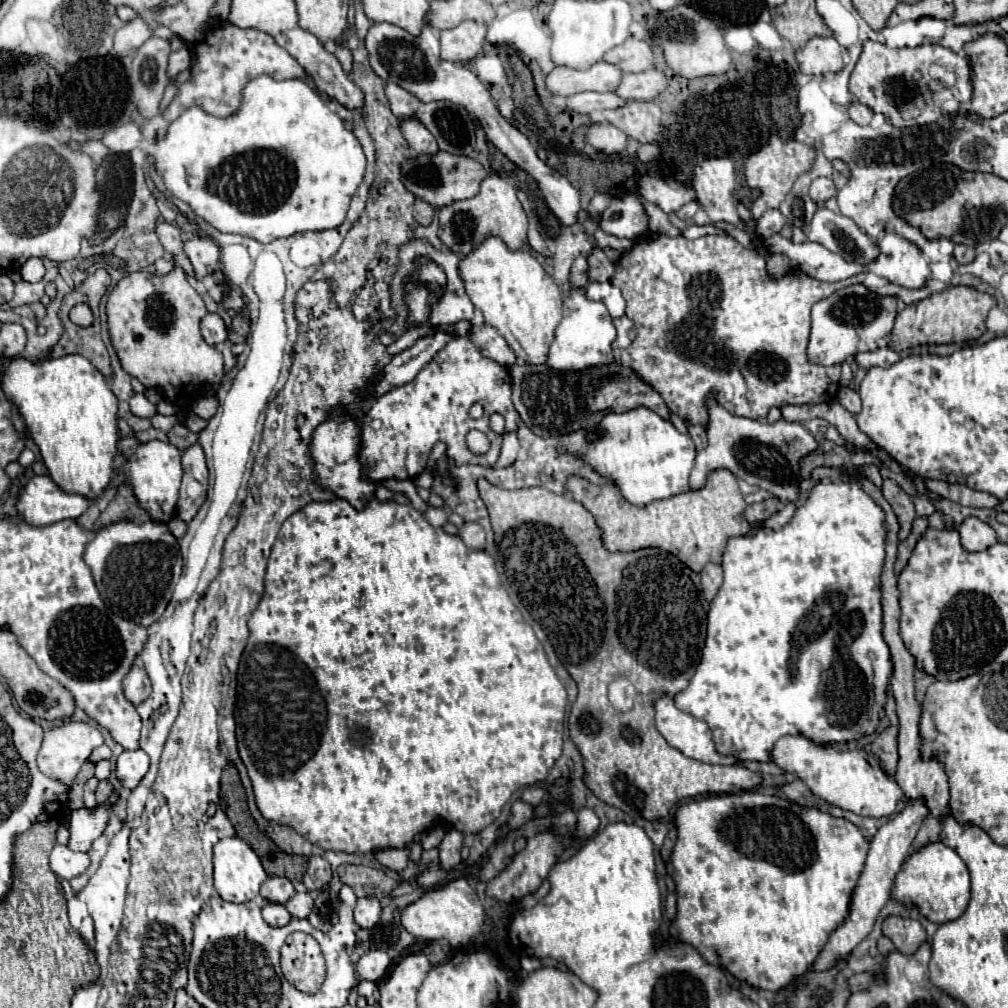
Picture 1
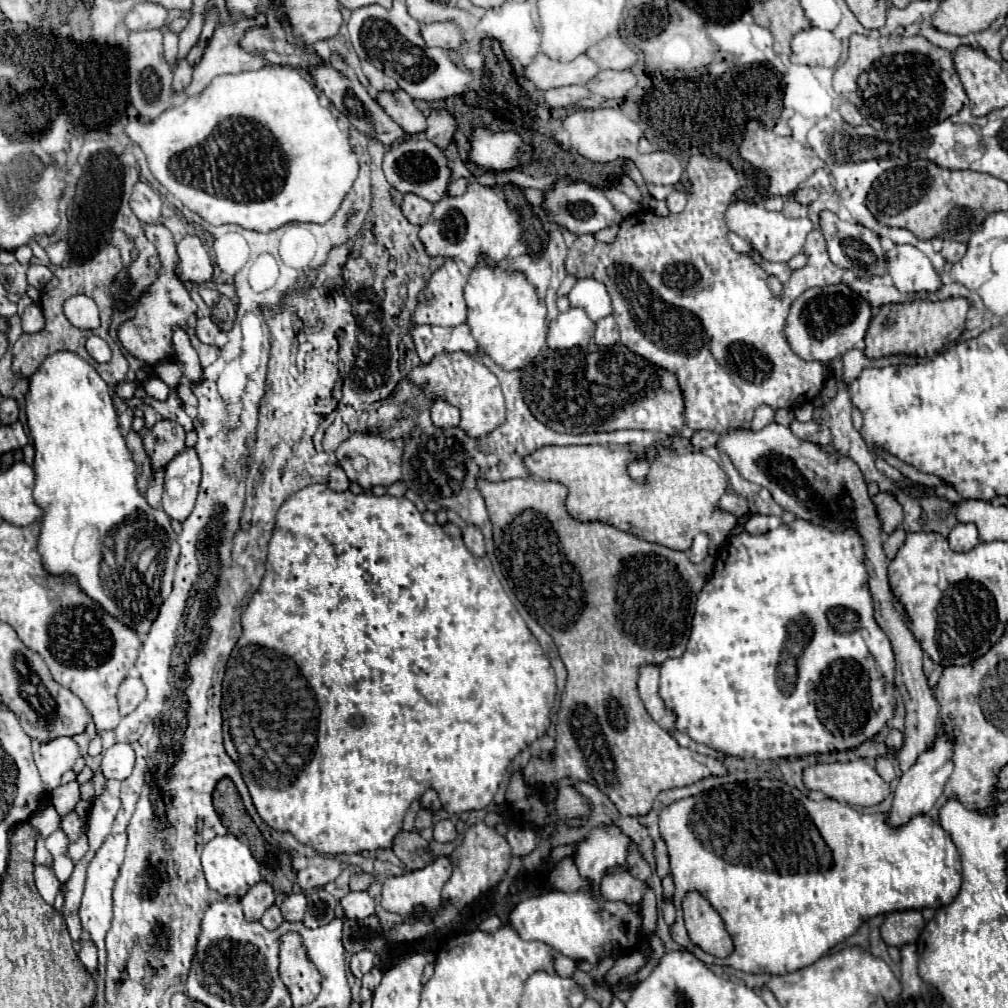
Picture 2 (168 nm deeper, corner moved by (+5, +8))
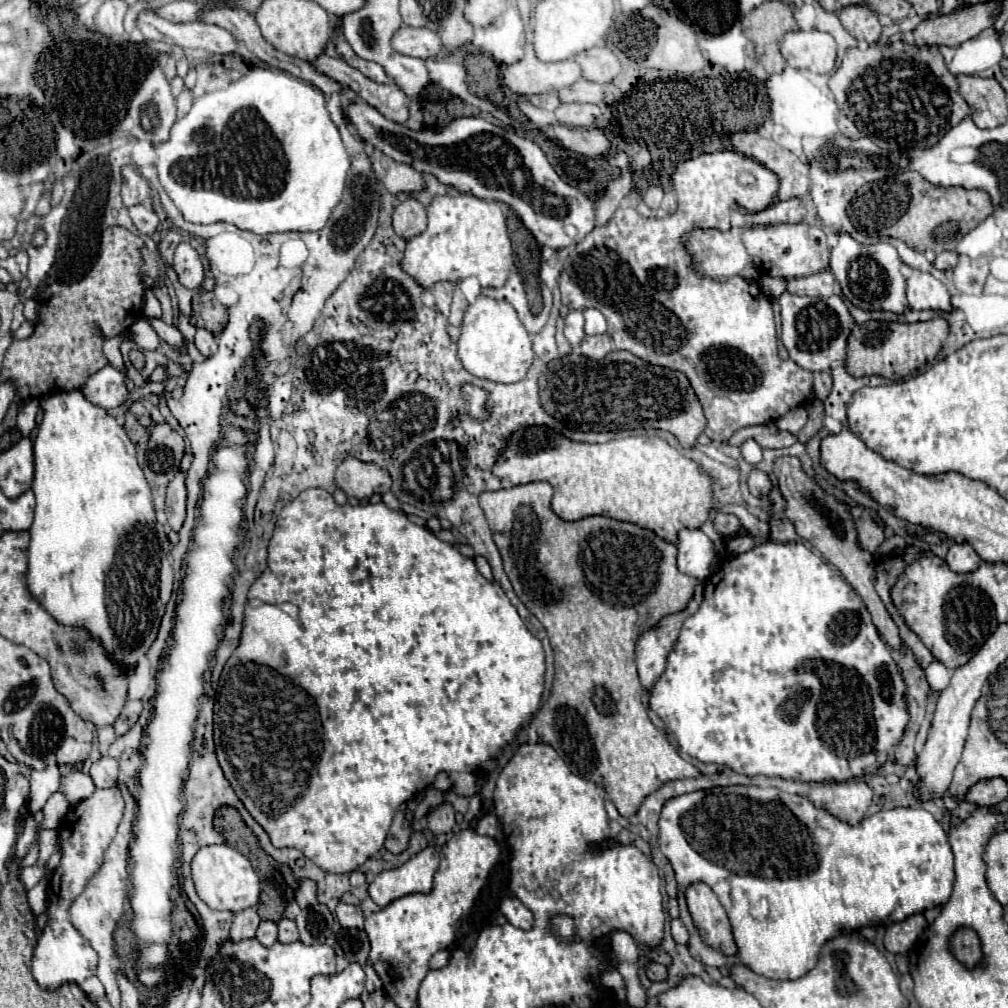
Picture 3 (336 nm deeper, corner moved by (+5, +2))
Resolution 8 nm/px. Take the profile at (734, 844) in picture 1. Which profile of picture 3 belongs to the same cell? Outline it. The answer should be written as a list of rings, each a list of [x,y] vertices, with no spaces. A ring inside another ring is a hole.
[[[727,786],[727,788],[711,788],[711,790],[699,790],[699,792],[691,792],[691,794],[683,794],[677,798],[671,798],[661,812],[659,818],[659,848],[661,852],[667,856],[667,860],[671,862],[673,870],[675,870],[675,878],[677,878],[677,900],[679,900],[679,912],[681,912],[681,920],[685,924],[685,928],[689,930],[689,942],[687,948],[691,952],[691,956],[707,966],[715,966],[715,968],[733,968],[737,964],[751,968],[755,974],[773,978],[773,980],[795,980],[805,976],[809,970],[815,968],[821,948],[825,946],[825,942],[833,940],[837,934],[841,932],[851,932],[851,930],[859,930],[863,926],[877,926],[883,924],[885,920],[893,922],[901,922],[907,916],[913,916],[917,912],[935,908],[939,904],[945,904],[953,892],[953,882],[955,882],[955,864],[953,864],[953,852],[947,840],[947,834],[943,832],[941,824],[923,808],[893,808],[893,810],[881,810],[869,818],[863,818],[861,824],[851,826],[839,818],[835,818],[833,814],[829,814],[827,810],[815,808],[807,798],[801,798],[797,794],[789,794],[783,792],[779,788],[767,786],[767,788],[759,788],[759,786]],[[697,882],[705,882],[707,886],[711,886],[711,890],[717,894],[721,906],[725,908],[731,926],[733,926],[733,936],[737,942],[737,956],[723,956],[717,950],[705,946],[697,934],[697,928],[691,922],[691,916],[685,908],[685,888],[689,888],[691,884]]]

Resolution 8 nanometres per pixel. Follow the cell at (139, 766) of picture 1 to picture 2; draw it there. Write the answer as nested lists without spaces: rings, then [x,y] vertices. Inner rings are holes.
[[[113,744],[111,748],[105,750],[103,760],[101,760],[101,772],[103,776],[115,778],[115,780],[125,780],[135,764],[135,752],[129,744]]]

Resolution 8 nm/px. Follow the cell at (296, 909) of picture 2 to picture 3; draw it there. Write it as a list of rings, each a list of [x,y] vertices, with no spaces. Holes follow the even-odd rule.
[[[281,918],[279,922],[277,922],[277,926],[279,926],[279,942],[295,942],[297,938],[299,938],[299,930],[297,930],[297,924],[295,924],[295,920],[291,920],[291,918]]]

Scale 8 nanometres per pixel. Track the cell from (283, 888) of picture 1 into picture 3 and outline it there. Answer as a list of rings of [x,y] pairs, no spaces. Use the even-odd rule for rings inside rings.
[[[257,906],[253,908],[245,908],[241,912],[235,914],[233,926],[231,926],[231,940],[245,940],[245,938],[253,938],[257,932],[257,926],[261,922],[261,916],[257,912]]]

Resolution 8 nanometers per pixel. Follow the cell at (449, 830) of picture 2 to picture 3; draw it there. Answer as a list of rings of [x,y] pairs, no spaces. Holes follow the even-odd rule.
[[[441,804],[437,810],[433,810],[429,816],[427,816],[427,824],[429,824],[429,830],[433,834],[449,834],[455,826],[455,812],[451,806],[447,804]]]

